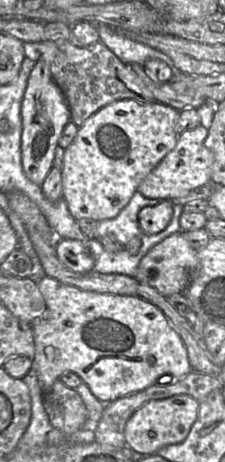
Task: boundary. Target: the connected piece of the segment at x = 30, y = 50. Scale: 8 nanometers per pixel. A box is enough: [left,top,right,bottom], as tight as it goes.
[23,40,155,128]

